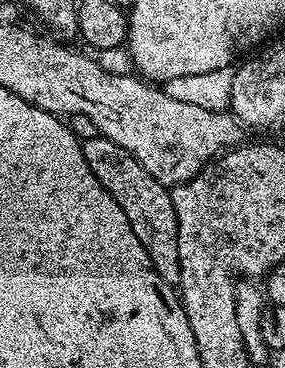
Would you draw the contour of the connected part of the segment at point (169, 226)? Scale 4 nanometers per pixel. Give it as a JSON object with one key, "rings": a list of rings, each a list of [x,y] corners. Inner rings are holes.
{"rings":[[[104,137],[85,139],[82,142],[84,160],[88,160],[88,168],[92,168],[92,176],[100,180],[100,184],[120,204],[124,216],[132,224],[132,232],[136,232],[140,244],[144,244],[144,252],[148,252],[148,260],[152,260],[152,268],[165,282],[177,284],[180,280],[180,244],[178,243],[178,217],[172,204],[170,190],[160,184],[140,163],[120,144]]]}

